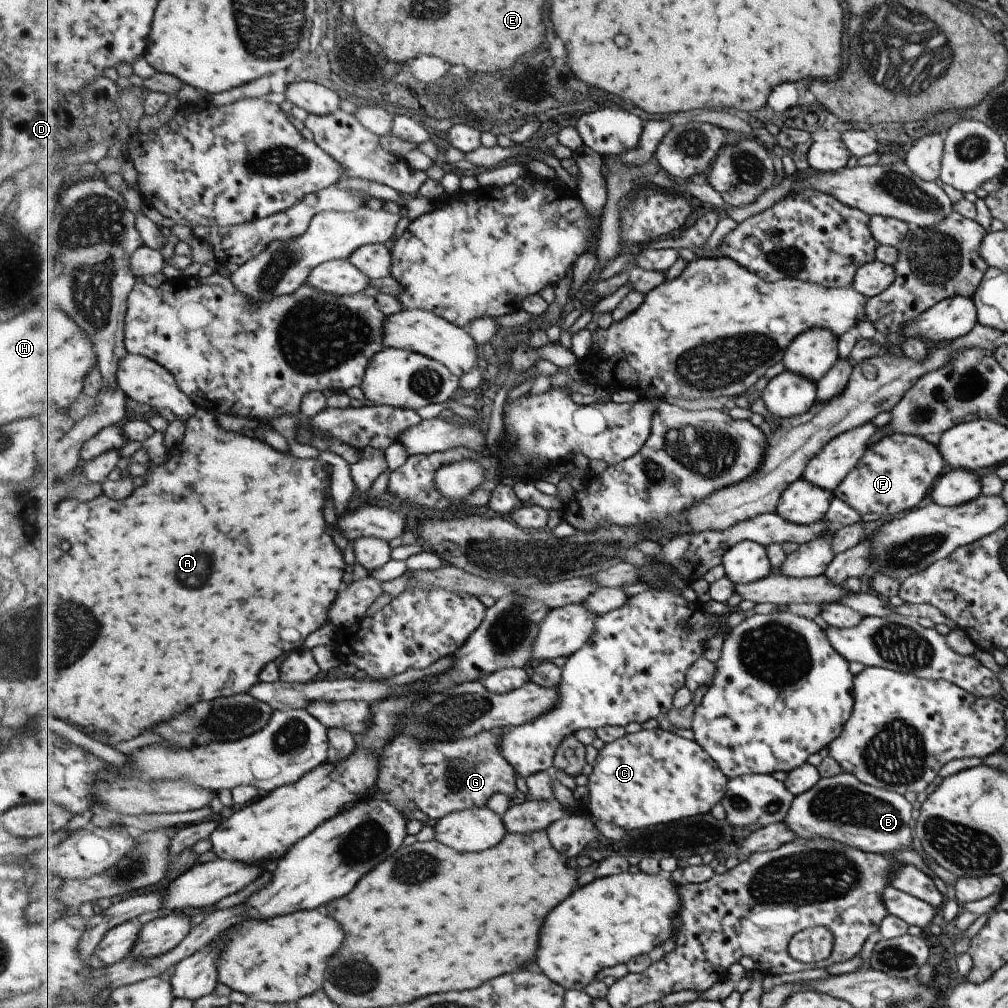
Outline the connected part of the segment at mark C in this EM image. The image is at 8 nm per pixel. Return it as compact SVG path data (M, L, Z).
M661 728L653 730L643 730L636 733L627 733L623 738L619 738L612 743L606 743L605 746L599 751L597 762L593 765L593 770L588 777L588 788L590 795L588 798L587 811L589 815L597 820L605 820L605 822L613 822L618 824L619 827L627 830L641 830L641 828L656 827L659 824L675 823L678 820L688 819L692 816L708 815L715 804L721 804L725 798L725 793L728 791L728 776L725 776L724 769L713 760L712 756L694 739L688 740L683 736L677 736L673 732L662 730Z

